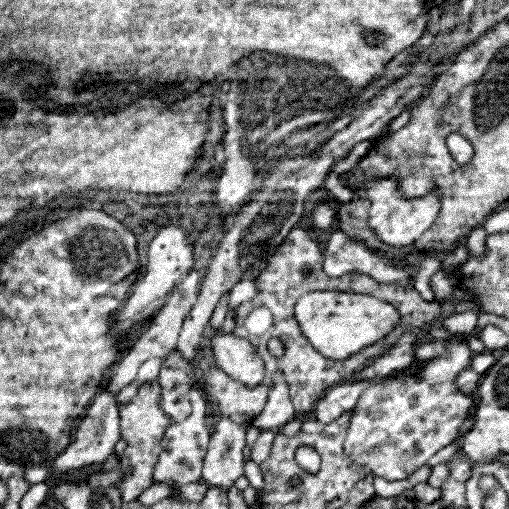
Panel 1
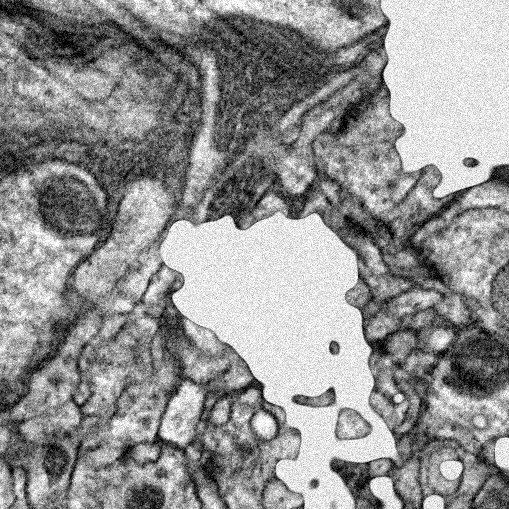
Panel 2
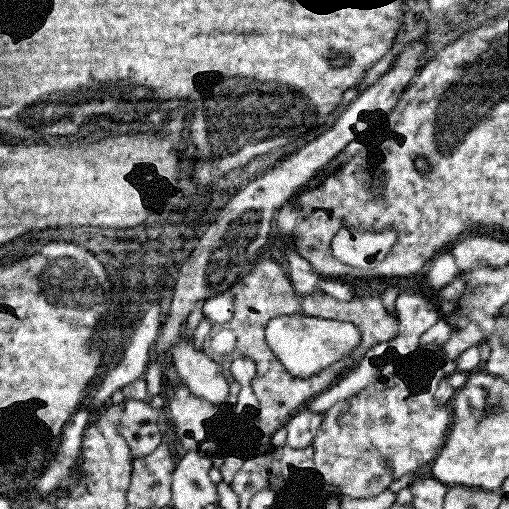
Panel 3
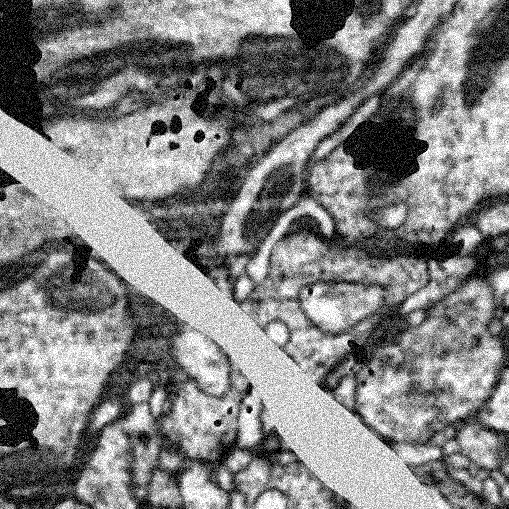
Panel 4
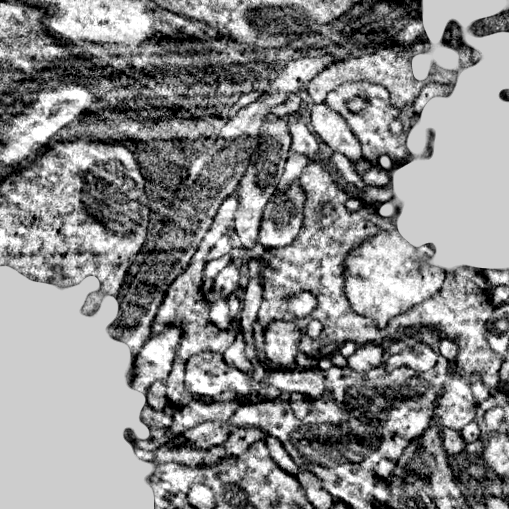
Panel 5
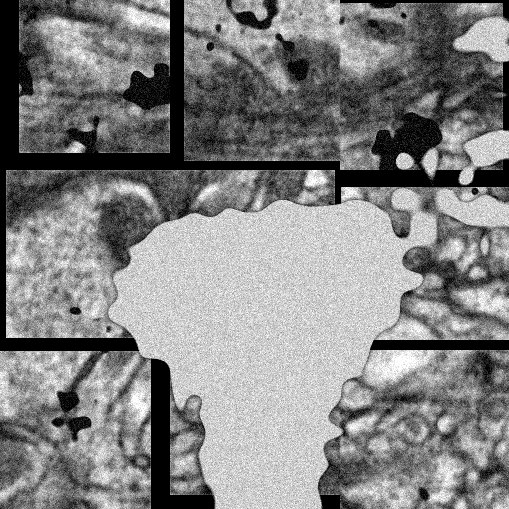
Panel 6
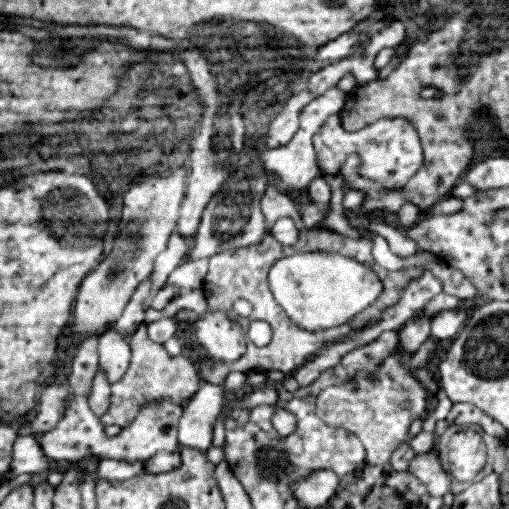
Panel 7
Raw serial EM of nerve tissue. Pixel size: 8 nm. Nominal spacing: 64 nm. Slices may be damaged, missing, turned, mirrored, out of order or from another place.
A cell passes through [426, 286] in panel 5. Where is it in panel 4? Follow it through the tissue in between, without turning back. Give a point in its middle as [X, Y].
[334, 308]

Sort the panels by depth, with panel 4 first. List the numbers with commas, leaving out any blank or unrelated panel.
4, 3, 1, 2, 7, 6, 5

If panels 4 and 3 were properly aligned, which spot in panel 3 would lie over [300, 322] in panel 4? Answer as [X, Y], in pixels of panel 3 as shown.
[269, 356]

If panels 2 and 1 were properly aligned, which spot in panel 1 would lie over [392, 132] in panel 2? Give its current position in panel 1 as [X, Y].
[415, 158]

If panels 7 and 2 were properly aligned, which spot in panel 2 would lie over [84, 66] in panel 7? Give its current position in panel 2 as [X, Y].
[91, 54]

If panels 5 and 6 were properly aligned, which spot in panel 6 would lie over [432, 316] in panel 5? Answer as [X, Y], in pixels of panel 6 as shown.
[431, 391]

